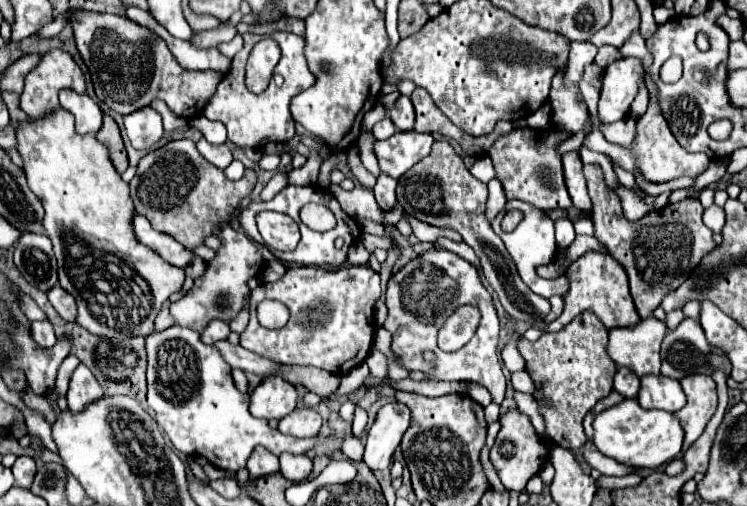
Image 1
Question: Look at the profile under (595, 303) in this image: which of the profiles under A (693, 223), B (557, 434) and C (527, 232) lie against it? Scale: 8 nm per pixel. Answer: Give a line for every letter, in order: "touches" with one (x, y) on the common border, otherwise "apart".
A: touches (628, 282)
B: touches (575, 317)
C: touches (569, 284)

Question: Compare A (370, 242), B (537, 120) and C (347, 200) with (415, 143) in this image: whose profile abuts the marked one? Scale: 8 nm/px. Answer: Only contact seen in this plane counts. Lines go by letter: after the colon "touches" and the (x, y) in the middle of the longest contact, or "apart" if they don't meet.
A: apart
B: apart
C: apart

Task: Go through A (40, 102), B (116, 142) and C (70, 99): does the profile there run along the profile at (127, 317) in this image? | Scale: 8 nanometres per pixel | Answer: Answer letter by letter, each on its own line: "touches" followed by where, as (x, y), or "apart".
A: touches (45, 114)
B: touches (108, 154)
C: touches (74, 122)

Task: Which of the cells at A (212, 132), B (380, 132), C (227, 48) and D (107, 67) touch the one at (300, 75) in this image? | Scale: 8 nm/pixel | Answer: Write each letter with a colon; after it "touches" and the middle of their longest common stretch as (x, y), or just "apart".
A: touches (218, 122)
B: apart
C: touches (240, 49)
D: touches (213, 95)

